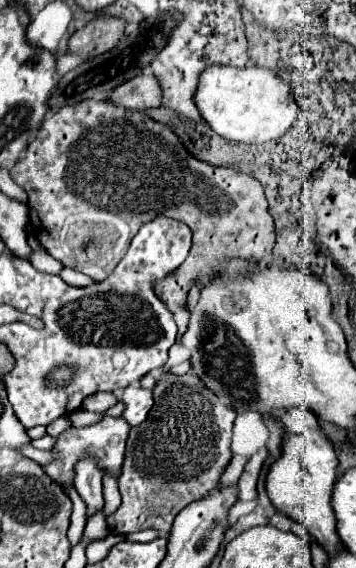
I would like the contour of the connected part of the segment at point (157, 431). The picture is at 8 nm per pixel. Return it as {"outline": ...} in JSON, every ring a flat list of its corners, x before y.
{"outline":[[163,372,153,388,153,408,147,420,131,428,119,492,123,504,107,518,109,530,129,534,155,528,169,536,171,522,187,504,205,498,231,460,235,412,225,406,197,376]]}

